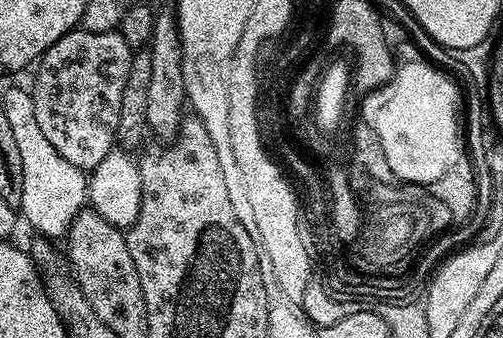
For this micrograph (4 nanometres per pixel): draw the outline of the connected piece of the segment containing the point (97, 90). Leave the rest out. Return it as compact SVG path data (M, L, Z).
M82 28L69 31L50 46L37 63L35 86L30 87L33 112L45 140L79 170L92 172L116 149L121 120L121 96L133 52L118 30L89 32Z

